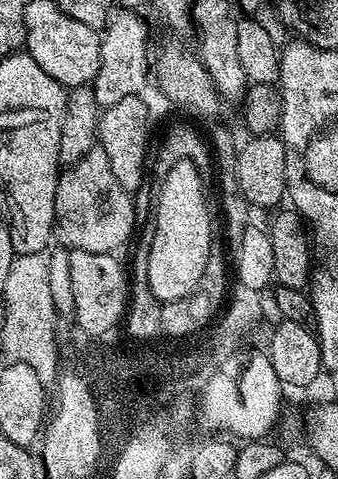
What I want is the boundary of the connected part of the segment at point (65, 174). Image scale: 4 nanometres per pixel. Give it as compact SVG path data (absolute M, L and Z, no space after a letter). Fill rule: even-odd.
M94 146L86 157L67 164L60 172L58 189L54 193L55 230L71 250L107 255L119 252L119 247L134 235L132 226L136 223L136 207L132 199L129 191L114 181L106 149Z

